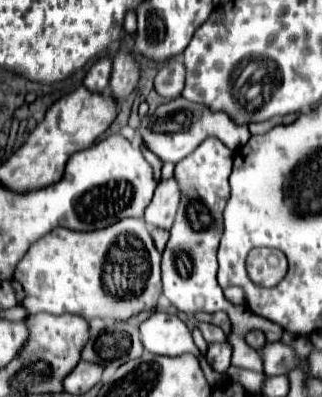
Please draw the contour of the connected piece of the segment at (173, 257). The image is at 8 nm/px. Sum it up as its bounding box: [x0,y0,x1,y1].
[162,137,283,371]

